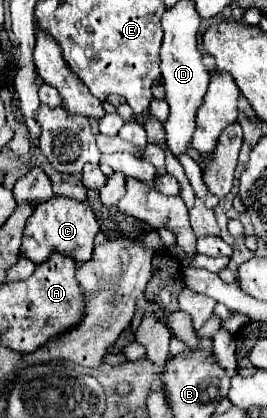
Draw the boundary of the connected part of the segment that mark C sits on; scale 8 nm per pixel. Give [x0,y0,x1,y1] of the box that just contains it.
[19,196,99,264]

